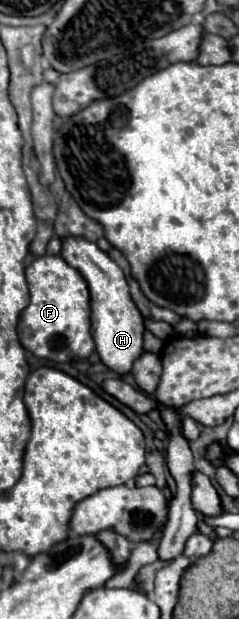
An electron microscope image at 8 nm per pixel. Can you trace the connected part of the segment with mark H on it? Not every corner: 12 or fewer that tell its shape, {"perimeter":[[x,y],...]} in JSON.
{"perimeter":[[63,237],[87,281],[101,361],[129,373],[143,317],[123,271],[93,241]]}

